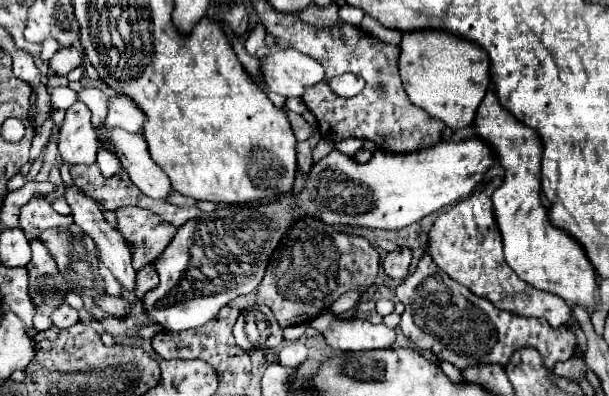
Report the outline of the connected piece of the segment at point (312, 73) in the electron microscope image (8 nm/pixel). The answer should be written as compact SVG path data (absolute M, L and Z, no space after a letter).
M272 49L272 53L262 59L262 73L264 73L268 89L284 97L302 97L306 87L320 83L324 79L322 65L316 63L316 59L302 55L296 49Z

